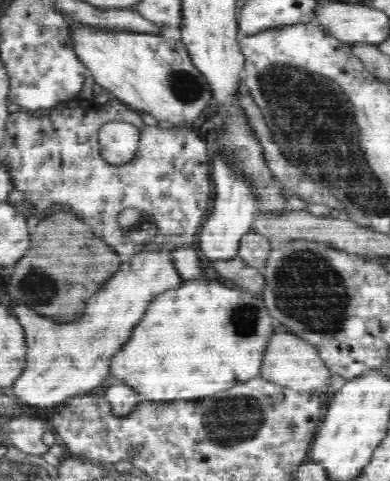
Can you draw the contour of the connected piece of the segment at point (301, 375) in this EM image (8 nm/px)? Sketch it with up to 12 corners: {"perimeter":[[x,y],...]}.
{"perimeter":[[275,329],[263,379],[293,390],[328,389],[330,371],[314,345]]}

